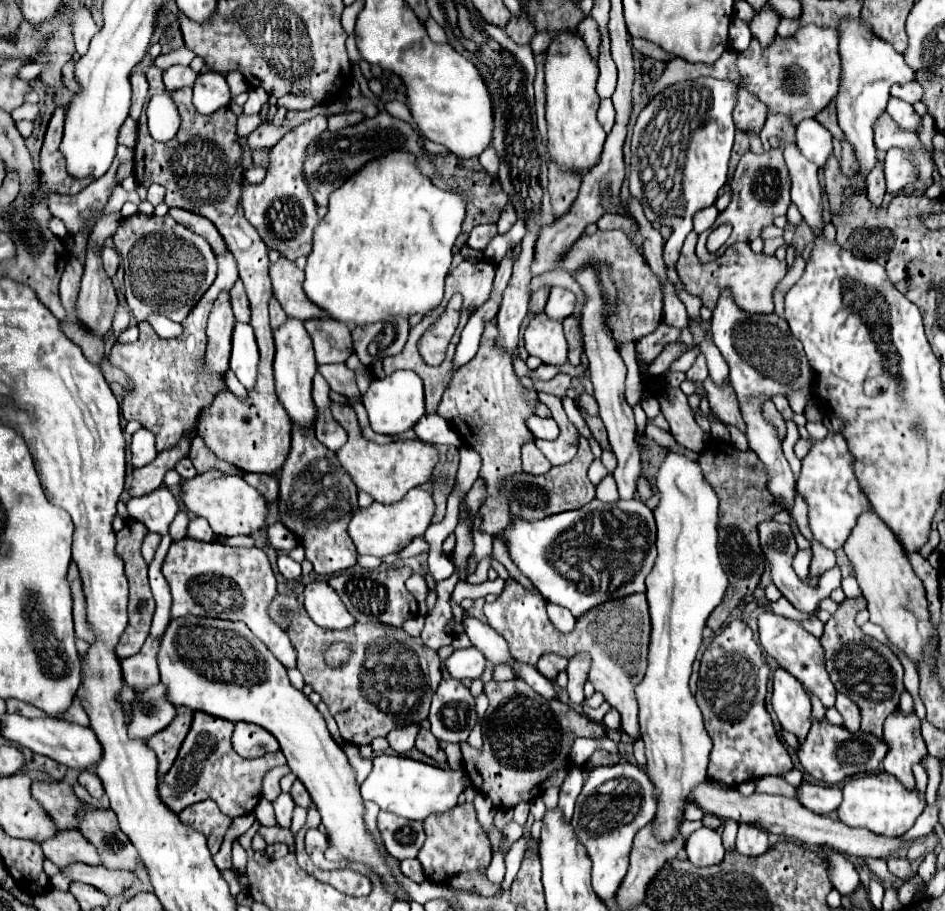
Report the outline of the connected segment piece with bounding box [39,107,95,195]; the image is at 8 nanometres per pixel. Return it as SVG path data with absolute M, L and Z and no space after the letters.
M57 107L47 133L45 133L45 141L43 141L43 149L41 149L41 179L43 183L55 191L55 193L65 193L65 195L73 195L79 193L81 189L85 189L91 181L95 179L75 179L73 175L67 173L65 167L65 157L59 151L61 145L61 137L63 137L63 121L65 121L65 107Z

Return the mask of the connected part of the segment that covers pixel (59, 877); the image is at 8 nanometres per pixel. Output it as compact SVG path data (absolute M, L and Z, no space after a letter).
M59 872L58 874L50 878L50 889L68 891L71 882L72 881L71 879L69 879L69 877Z

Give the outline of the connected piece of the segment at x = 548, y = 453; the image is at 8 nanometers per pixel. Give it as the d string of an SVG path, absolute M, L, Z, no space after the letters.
M539 393L539 399L551 409L551 417L561 427L561 435L555 441L537 441L537 447L551 461L551 465L565 465L575 457L577 447L579 447L577 443L579 443L581 435L579 435L577 427L567 419L559 397L547 395L547 393Z

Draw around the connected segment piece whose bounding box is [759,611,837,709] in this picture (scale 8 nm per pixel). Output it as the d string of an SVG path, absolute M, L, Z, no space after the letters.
M765 611L759 615L759 641L761 641L763 649L767 651L767 655L771 655L779 663L779 667L783 667L785 671L791 671L791 675L795 675L795 679L799 679L803 683L807 693L819 697L827 709L835 705L837 691L827 675L827 669L823 663L823 647L817 637L803 631L803 627L797 621L791 621L791 619L779 617L771 611Z

